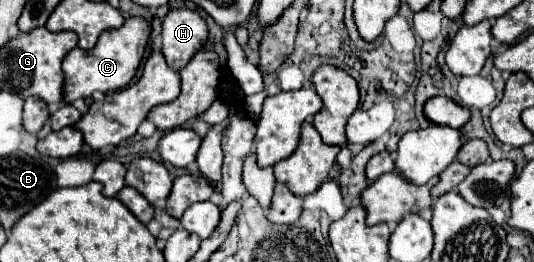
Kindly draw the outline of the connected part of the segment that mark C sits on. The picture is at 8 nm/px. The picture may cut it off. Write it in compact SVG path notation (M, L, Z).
M128 17L122 27L104 31L104 35L100 35L92 51L80 51L80 49L70 51L62 61L62 71L66 77L64 101L72 103L78 97L84 97L84 99L92 97L94 91L108 93L108 91L126 87L134 79L140 67L150 33L152 33L152 25L144 17Z

